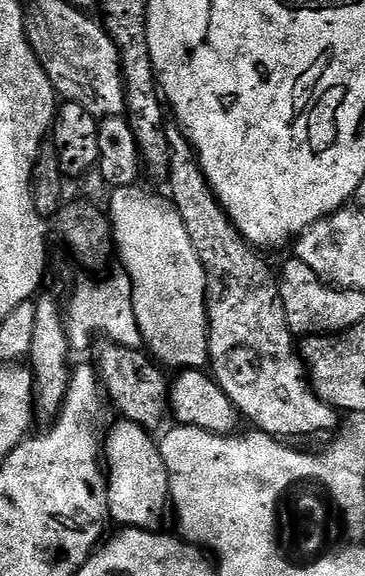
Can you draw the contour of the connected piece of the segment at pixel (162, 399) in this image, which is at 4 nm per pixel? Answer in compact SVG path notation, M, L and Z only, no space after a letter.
M100 338L98 342L94 344L93 352L95 351L95 360L93 360L93 366L96 371L99 372L99 381L103 385L103 390L109 396L110 402L111 399L115 402L115 407L120 412L118 413L122 418L128 419L130 423L136 423L137 425L141 425L142 427L148 429L155 429L155 426L158 425L159 422L162 421L163 418L168 418L169 415L169 379L166 379L163 374L165 374L164 368L160 366L158 362L146 350L136 349L134 347L126 347L125 345L121 345L120 343L115 343L111 339Z

